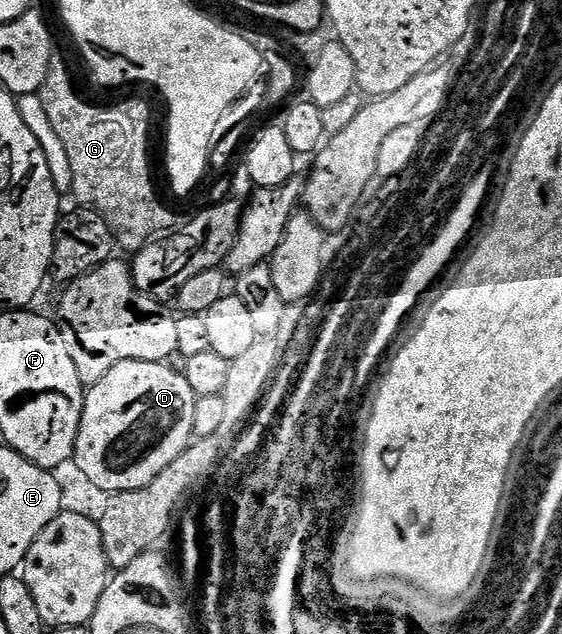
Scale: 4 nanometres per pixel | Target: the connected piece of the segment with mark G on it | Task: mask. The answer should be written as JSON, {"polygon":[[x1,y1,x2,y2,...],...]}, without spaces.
{"polygon":[[52,54,49,61,49,77,45,77,42,89,45,101,45,113,49,113,49,121,53,121,53,129,57,129,57,137,61,137,61,145,65,145,65,153,69,153,69,165,73,165,72,196,80,199,84,208,103,216,115,234,115,242,128,253,140,251,146,243,152,242,164,233,170,233,180,226,179,220,161,200,155,196,155,187,151,184,151,163,147,160,147,134,151,131,151,111,143,103,123,103,120,107,98,107,79,96,71,75,67,72,67,63,59,56]]}

